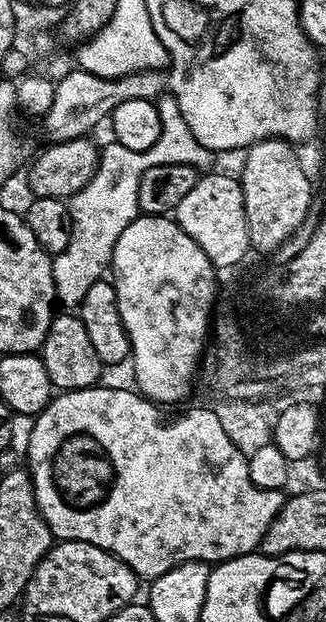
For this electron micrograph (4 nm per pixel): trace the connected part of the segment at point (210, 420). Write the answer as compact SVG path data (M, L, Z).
M96 384L84 390L56 393L51 403L40 414L34 415L32 422L35 423L32 424L31 435L27 438L27 452L25 448L25 466L31 476L37 508L52 535L59 540L88 542L97 548L108 550L113 556L129 564L131 571L143 580L160 578L182 562L218 564L227 562L230 558L256 553L269 524L273 524L277 512L283 507L285 494L283 490L262 490L253 484L253 480L249 480L248 455L242 454L237 445L229 440L213 410L191 410L188 414L181 415L176 422L162 422L159 419L160 407L142 394L134 389L114 390L111 386L103 385Z

